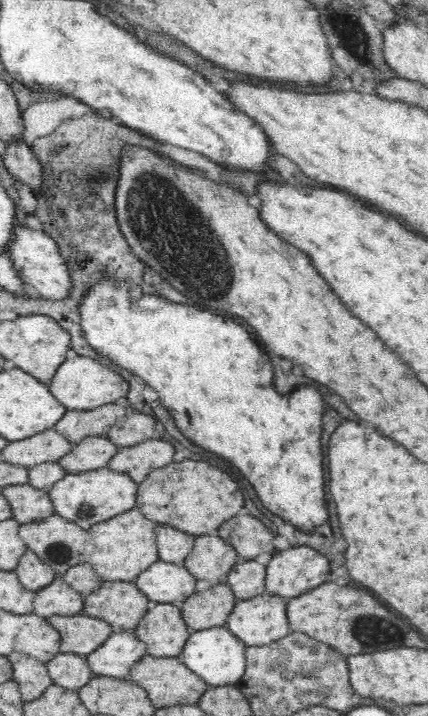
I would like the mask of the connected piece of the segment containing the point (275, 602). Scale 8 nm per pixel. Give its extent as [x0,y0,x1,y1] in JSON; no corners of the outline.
[226,592,291,646]

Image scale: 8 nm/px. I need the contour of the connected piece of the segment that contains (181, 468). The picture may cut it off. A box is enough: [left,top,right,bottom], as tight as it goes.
[134,460,244,536]

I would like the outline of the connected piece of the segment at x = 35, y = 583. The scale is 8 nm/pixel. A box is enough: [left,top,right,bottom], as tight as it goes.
[14,550,58,591]

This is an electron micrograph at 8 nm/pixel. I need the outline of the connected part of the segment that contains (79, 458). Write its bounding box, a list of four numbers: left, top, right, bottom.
[59,436,119,473]

